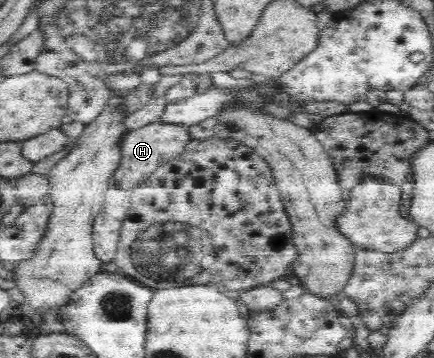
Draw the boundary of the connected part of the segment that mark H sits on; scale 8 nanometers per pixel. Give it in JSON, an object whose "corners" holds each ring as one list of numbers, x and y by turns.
{"corners":[[156,122,135,129,135,131,126,132,120,141,122,157,119,167,113,172,113,184,124,189,132,189,140,183,145,183,145,180,153,175,161,164,176,159,191,140,188,127,183,124]]}

